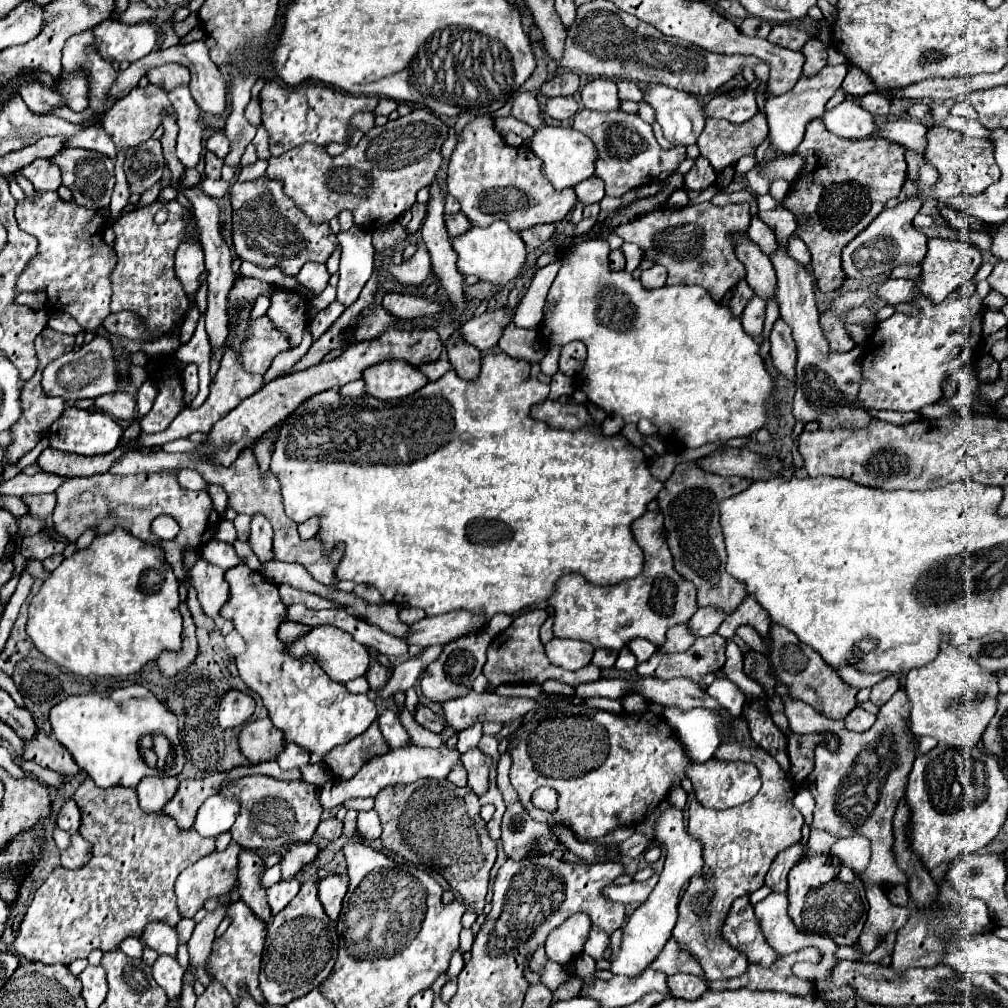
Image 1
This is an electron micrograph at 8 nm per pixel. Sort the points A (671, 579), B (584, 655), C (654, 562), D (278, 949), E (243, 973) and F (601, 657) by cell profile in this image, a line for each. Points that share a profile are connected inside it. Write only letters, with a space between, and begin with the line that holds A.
A C
B
D
E
F

